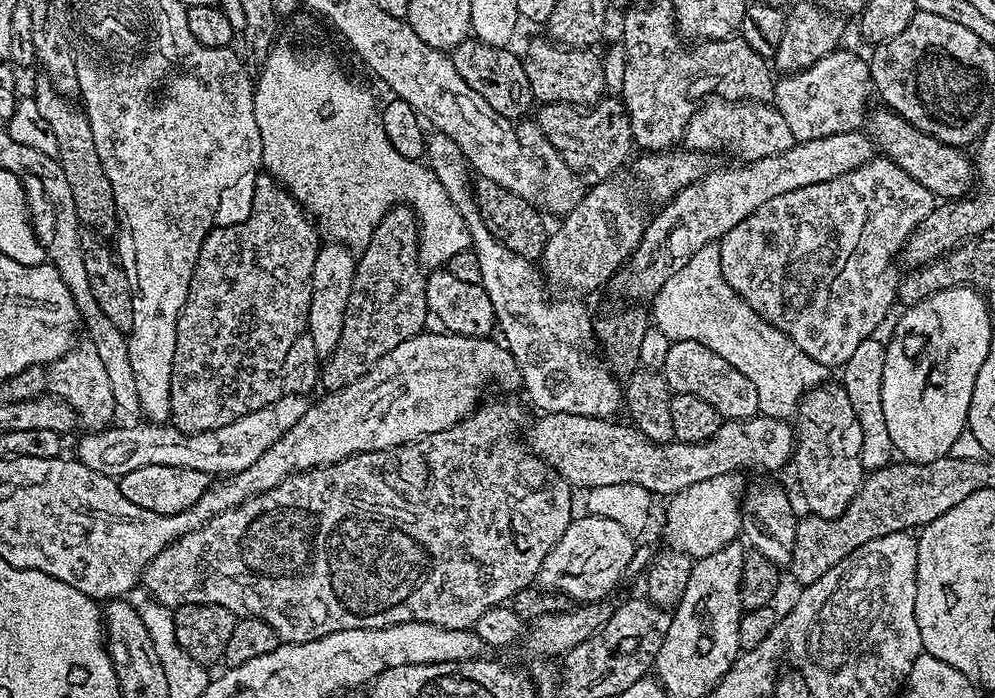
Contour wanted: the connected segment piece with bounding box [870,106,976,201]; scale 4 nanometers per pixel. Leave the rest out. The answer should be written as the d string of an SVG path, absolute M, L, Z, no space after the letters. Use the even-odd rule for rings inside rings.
M880 106L873 116L871 113L870 135L877 149L887 159L893 160L898 167L906 170L915 181L922 182L922 186L926 186L937 199L958 200L975 189L975 167L963 149L943 143L938 138L918 130L909 120L903 120L898 113L887 107Z

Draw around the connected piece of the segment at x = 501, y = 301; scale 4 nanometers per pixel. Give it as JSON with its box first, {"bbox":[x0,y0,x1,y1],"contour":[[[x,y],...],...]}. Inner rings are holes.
{"bbox":[426,131,622,417],"contour":[[[433,131],[427,137],[426,163],[438,178],[438,182],[442,182],[442,190],[446,190],[446,194],[467,223],[472,238],[471,251],[475,252],[478,258],[478,266],[482,266],[482,278],[479,283],[486,290],[494,306],[498,332],[504,335],[503,343],[512,353],[519,379],[524,379],[524,388],[528,391],[533,406],[540,408],[536,410],[544,414],[561,412],[579,416],[615,417],[615,412],[622,408],[622,384],[606,367],[598,351],[594,316],[576,300],[551,300],[547,292],[549,289],[542,279],[541,269],[533,261],[514,254],[514,250],[510,250],[502,242],[498,242],[498,238],[494,238],[486,222],[482,222],[482,214],[476,205],[476,194],[472,185],[474,176],[458,142],[454,142],[446,134]]]}

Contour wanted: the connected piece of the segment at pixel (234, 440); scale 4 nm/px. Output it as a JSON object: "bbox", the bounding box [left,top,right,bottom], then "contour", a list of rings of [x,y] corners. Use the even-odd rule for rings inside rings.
{"bbox":[75,394,310,478],"contour":[[[282,394],[270,406],[262,406],[262,410],[254,410],[226,426],[218,426],[214,430],[205,432],[183,432],[173,428],[171,423],[154,424],[151,422],[139,422],[140,424],[124,424],[121,428],[109,426],[100,429],[99,432],[85,431],[84,437],[76,444],[75,459],[82,462],[90,470],[98,470],[98,474],[106,474],[113,478],[119,478],[130,474],[130,470],[139,470],[141,466],[182,466],[182,470],[202,470],[209,478],[223,478],[232,476],[235,472],[246,470],[246,466],[254,466],[302,414],[306,414],[310,400],[308,396],[290,396]]]}

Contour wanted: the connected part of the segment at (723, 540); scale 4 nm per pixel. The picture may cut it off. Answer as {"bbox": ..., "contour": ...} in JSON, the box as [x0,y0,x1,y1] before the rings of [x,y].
{"bbox":[668,474,744,558],"contour":[[[718,474],[718,478],[706,478],[706,482],[694,482],[686,490],[676,493],[668,504],[668,540],[673,549],[685,552],[687,556],[699,558],[709,556],[733,543],[742,532],[742,496],[738,493],[744,488],[743,475]]]}

